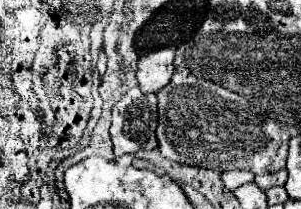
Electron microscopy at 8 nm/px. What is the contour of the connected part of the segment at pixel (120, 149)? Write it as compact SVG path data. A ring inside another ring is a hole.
M139 87L129 89L121 101L115 103L113 123L109 127L113 153L115 157L121 155L135 155L141 149L155 149L157 137L157 97L141 93Z

